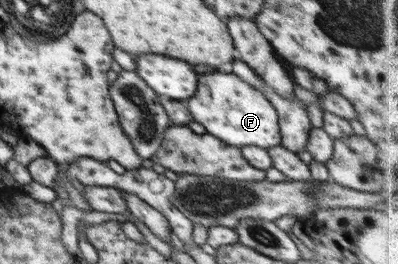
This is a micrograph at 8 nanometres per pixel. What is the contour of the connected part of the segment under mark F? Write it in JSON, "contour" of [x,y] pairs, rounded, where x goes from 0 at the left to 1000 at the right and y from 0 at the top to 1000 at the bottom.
{"contour":[[[503,280],[497,348],[482,364],[482,379],[467,386],[467,409],[485,455],[503,462],[523,492],[523,508],[553,523],[578,553],[608,561],[618,545],[633,545],[673,564],[706,545],[701,447],[688,402],[663,371],[658,348],[588,280]]]}

